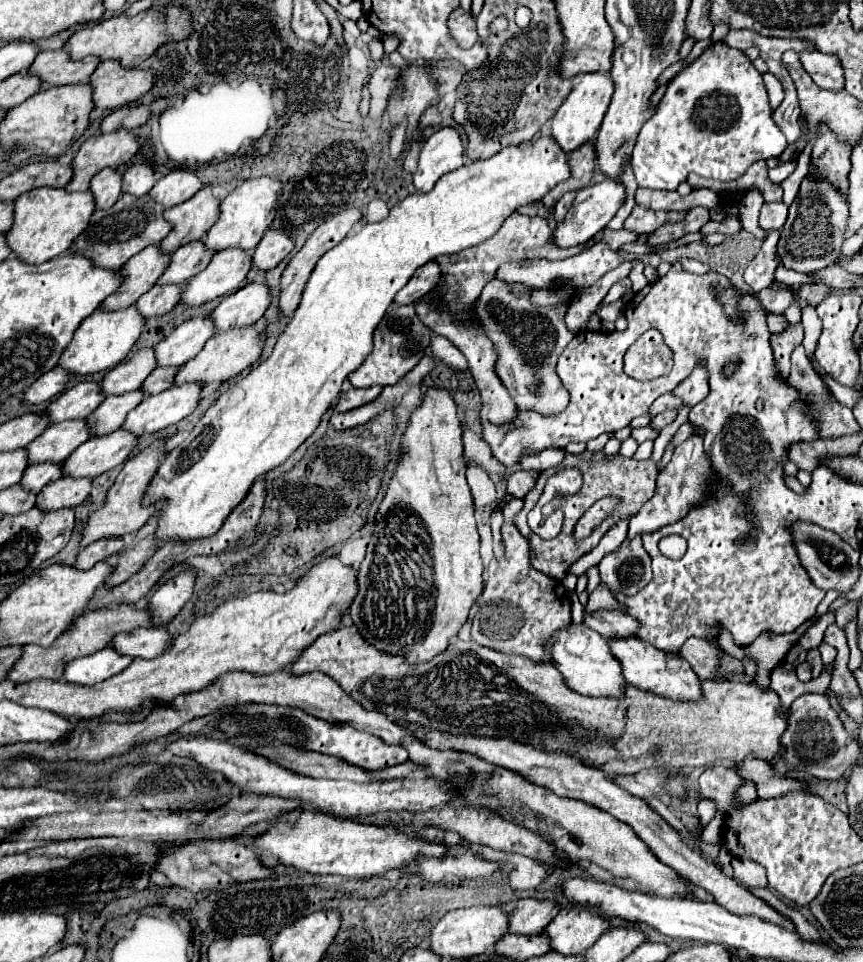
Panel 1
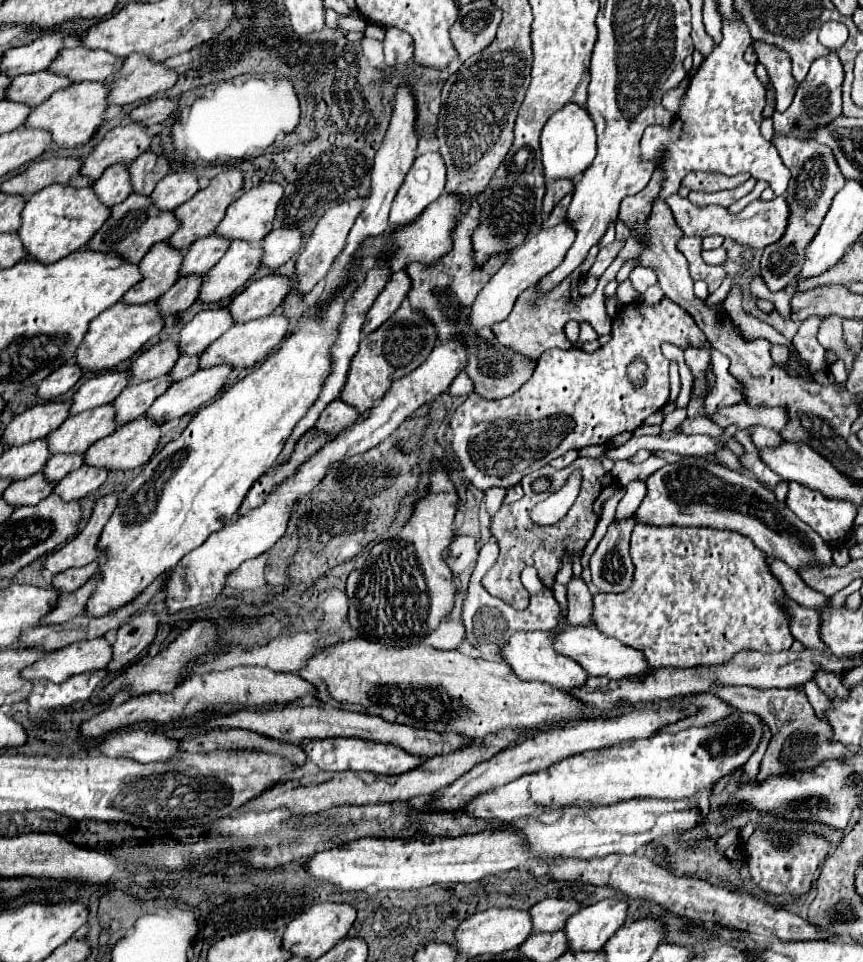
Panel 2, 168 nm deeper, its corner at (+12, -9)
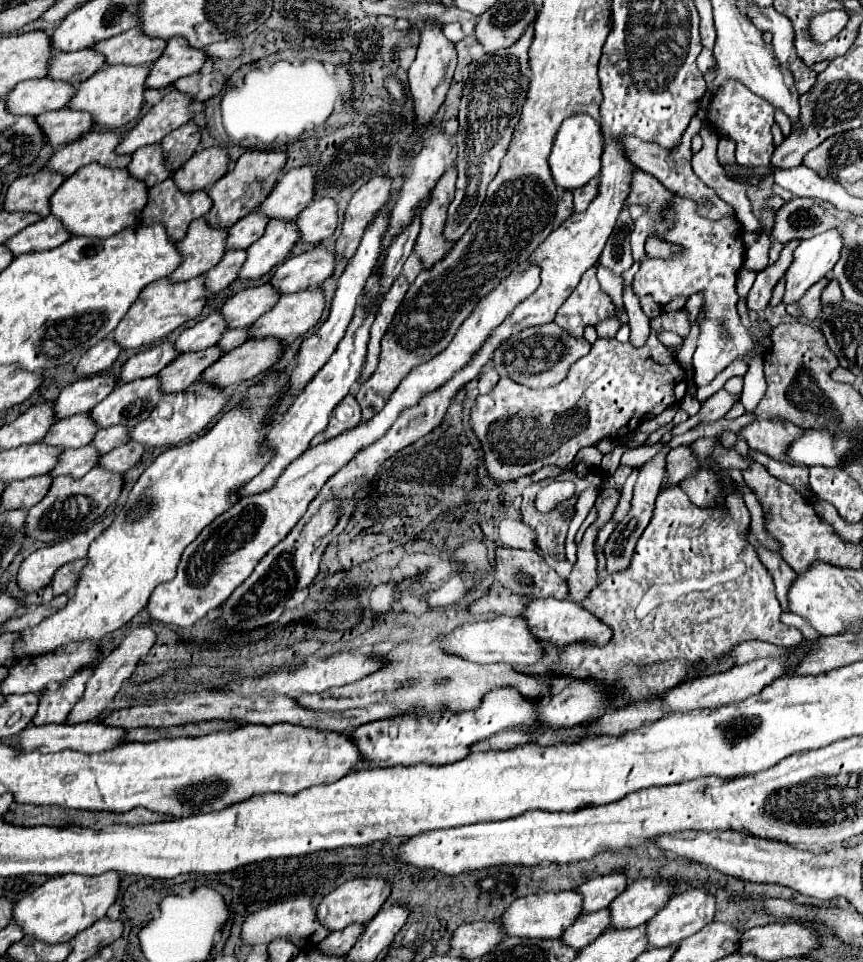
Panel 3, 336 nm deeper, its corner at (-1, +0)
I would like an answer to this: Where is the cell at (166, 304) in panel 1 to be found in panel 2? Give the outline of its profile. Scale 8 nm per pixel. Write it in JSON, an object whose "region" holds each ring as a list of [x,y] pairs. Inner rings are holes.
{"region":[[[183,276],[167,294],[157,298],[161,314],[169,316],[187,310],[197,300],[197,294],[201,290],[201,280],[203,276]]]}

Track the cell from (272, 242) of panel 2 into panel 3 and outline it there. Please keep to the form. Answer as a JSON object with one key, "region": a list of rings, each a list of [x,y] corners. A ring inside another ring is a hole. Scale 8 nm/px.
{"region":[[[320,199],[312,201],[298,217],[296,217],[296,229],[302,243],[316,245],[322,239],[330,237],[338,225],[338,213],[336,203],[332,199]]]}

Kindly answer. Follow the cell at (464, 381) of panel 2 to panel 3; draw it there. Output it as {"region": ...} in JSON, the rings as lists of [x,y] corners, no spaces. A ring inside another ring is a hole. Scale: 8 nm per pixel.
{"region":[[[486,365],[484,371],[482,371],[480,377],[478,377],[478,389],[480,389],[480,393],[488,393],[498,379],[500,379],[498,373],[494,373],[494,369],[492,369],[490,365]]]}

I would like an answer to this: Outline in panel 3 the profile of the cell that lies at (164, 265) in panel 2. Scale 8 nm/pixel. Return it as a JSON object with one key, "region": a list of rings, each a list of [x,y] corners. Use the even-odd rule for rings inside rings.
{"region":[[[204,219],[190,223],[186,237],[176,245],[182,263],[168,275],[170,281],[186,281],[204,275],[224,253],[226,231],[212,229]]]}

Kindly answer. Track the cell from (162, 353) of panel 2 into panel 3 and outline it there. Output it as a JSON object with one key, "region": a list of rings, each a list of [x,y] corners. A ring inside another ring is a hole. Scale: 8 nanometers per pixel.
{"region":[[[218,313],[208,315],[204,321],[196,323],[190,329],[184,329],[180,337],[176,339],[174,347],[178,353],[190,353],[190,351],[202,351],[218,343],[218,337],[224,333],[226,323]]]}

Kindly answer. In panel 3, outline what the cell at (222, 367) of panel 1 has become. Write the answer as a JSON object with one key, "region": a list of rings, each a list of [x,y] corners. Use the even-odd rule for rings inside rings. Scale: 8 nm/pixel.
{"region":[[[304,289],[292,295],[282,295],[270,311],[266,311],[248,327],[248,333],[256,339],[278,337],[278,341],[290,343],[318,323],[322,309],[324,295],[318,289]]]}

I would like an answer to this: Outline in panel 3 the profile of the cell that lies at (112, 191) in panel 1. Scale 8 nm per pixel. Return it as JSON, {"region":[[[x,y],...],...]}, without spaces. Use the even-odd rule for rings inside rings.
{"region":[[[160,145],[152,147],[140,147],[134,155],[130,165],[126,167],[132,177],[146,183],[148,187],[164,181],[170,177],[170,171],[164,167],[164,157]]]}

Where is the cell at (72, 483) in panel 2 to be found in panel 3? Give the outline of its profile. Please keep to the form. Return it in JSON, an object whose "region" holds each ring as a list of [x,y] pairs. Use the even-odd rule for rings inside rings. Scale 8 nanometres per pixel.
{"region":[[[126,443],[126,445],[120,445],[118,449],[102,455],[96,463],[96,467],[100,469],[106,469],[106,471],[112,471],[112,473],[124,473],[128,469],[132,469],[140,455],[144,453],[144,445],[138,445],[138,443]]]}

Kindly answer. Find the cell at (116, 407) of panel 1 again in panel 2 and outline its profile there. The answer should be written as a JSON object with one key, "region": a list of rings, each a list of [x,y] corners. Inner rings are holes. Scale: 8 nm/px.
{"region":[[[169,374],[153,380],[145,380],[139,384],[129,384],[113,402],[113,408],[117,410],[117,422],[127,424],[139,416],[143,416],[149,406],[169,390],[173,382],[169,382]]]}

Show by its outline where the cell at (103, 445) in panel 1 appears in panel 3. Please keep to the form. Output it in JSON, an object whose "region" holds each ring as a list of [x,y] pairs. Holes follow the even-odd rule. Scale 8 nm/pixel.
{"region":[[[194,381],[194,383],[192,383],[188,389],[184,389],[182,393],[166,395],[166,401],[172,403],[172,407],[174,407],[172,417],[170,417],[170,419],[160,419],[160,417],[158,417],[158,409],[154,409],[148,419],[140,421],[136,427],[130,429],[130,441],[142,443],[142,445],[146,445],[146,447],[178,445],[178,443],[186,441],[186,439],[190,439],[192,435],[198,435],[198,433],[212,421],[212,417],[216,417],[216,415],[222,411],[222,407],[224,407],[226,401],[228,401],[228,395],[226,395],[226,393],[220,393],[220,391],[214,389],[212,385]],[[178,407],[184,407],[184,415],[180,413]]]}

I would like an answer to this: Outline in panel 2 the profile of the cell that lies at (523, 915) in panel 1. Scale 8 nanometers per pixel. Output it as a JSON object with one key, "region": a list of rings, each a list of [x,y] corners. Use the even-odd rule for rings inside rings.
{"region":[[[547,898],[535,904],[529,912],[533,918],[535,932],[557,932],[563,930],[569,916],[581,910],[583,904],[577,900],[563,900],[563,898]]]}

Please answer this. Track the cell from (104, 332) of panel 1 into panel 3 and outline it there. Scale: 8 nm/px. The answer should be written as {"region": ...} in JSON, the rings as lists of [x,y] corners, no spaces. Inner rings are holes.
{"region":[[[196,277],[182,283],[170,283],[168,279],[158,279],[156,283],[150,283],[146,289],[142,289],[138,299],[130,305],[128,313],[112,331],[112,339],[122,349],[140,349],[144,345],[152,345],[154,341],[160,341],[168,333],[178,329],[182,323],[198,317],[202,313],[204,303],[206,303],[204,277]]]}

